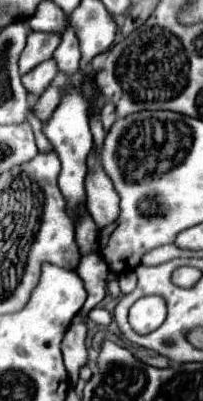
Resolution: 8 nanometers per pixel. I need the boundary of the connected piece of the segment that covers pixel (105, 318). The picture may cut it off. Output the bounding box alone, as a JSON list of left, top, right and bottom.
[89,307,112,326]

